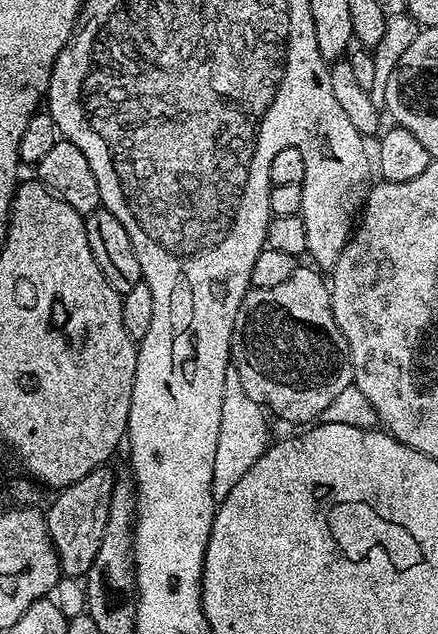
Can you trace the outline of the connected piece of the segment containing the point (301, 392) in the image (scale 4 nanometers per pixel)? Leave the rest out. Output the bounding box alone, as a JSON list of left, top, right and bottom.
[229,265,354,425]

